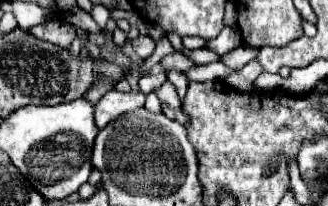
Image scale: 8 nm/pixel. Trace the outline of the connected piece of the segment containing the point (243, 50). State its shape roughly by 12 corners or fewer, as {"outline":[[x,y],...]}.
{"outline":[[240,45],[221,62],[241,69],[256,57],[256,47]]}

